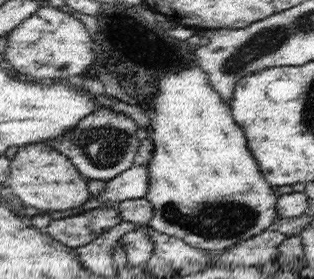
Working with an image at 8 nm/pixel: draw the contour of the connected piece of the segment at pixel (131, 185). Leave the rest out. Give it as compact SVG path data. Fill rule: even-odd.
M134 165L106 182L104 191L99 195L103 201L120 203L128 199L145 197L148 191L149 171L146 165Z

